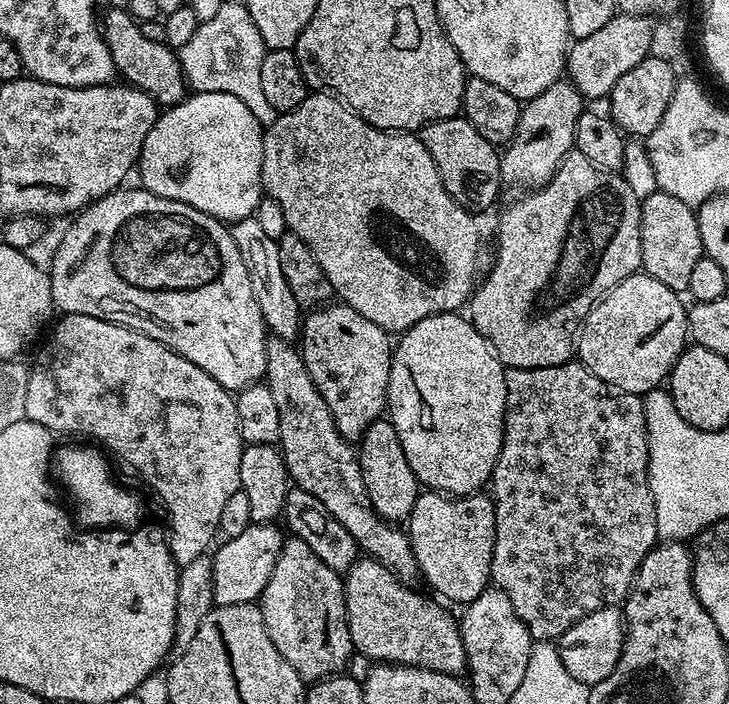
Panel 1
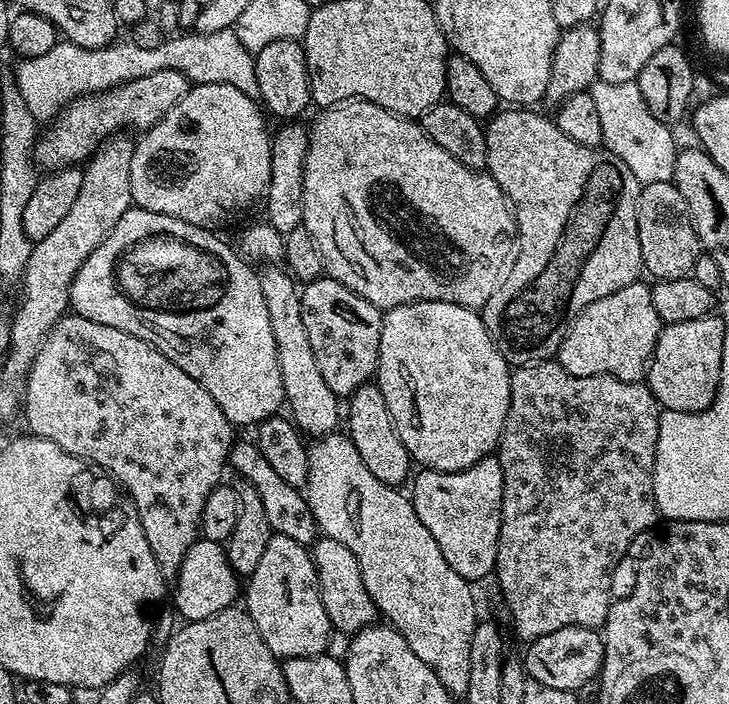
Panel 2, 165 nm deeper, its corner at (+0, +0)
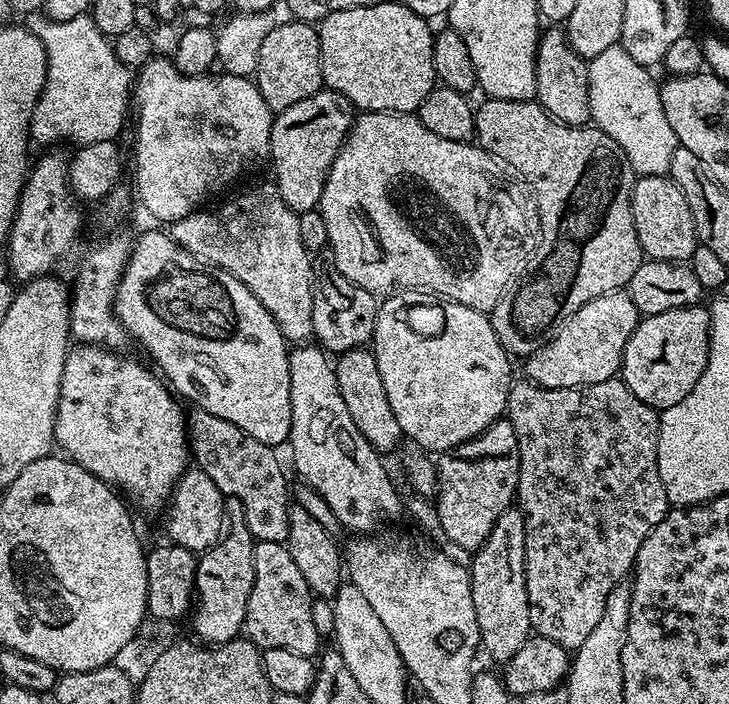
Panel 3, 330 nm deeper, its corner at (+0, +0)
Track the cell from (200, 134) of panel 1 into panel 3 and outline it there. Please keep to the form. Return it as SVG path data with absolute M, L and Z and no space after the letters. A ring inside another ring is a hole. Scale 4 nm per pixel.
M153 58L139 69L138 75L134 80L134 116L136 112L136 184L134 192L144 203L144 208L156 220L171 222L180 220L191 212L197 211L200 204L207 196L215 194L219 188L224 188L227 184L232 184L243 172L248 172L251 168L256 168L260 163L269 159L272 150L272 121L274 113L268 109L262 94L256 88L255 83L246 76L230 76L227 74L209 74L206 76L184 76L177 70L175 63L171 59L159 60Z

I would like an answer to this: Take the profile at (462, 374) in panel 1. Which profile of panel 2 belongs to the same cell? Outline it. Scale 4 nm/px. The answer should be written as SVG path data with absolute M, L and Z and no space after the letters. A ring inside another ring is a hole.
M416 300L412 304L403 304L397 308L389 308L383 313L384 325L380 331L380 357L376 363L374 383L382 390L382 398L386 398L386 406L390 410L390 418L398 430L398 438L402 438L402 446L406 446L408 455L421 469L433 468L439 472L461 472L474 466L482 458L493 455L500 443L500 435L506 422L506 414L510 410L510 382L513 369L506 357L500 353L486 330L484 317L479 311L463 308L454 302L441 300Z

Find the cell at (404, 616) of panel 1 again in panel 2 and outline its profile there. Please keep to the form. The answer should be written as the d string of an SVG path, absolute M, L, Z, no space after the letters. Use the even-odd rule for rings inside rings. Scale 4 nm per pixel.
M321 535L311 545L310 551L318 574L318 590L322 594L322 606L326 606L326 614L333 629L355 634L377 623L376 604L362 582L362 570L358 566L358 558L354 558L354 554L350 554L350 550L342 546L342 542L334 542L334 538L326 535Z

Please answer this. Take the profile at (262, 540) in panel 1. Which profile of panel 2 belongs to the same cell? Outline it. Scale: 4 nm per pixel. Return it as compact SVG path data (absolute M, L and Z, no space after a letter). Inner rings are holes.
M197 538L190 550L186 550L186 558L182 558L174 588L176 593L173 594L172 600L176 603L177 610L184 615L183 619L201 620L210 618L210 614L218 614L233 607L241 595L242 580L228 565L228 553L221 541Z

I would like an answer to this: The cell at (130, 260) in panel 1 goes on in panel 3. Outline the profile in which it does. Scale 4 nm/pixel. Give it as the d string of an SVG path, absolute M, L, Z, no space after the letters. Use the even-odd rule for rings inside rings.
M167 231L144 232L131 245L128 253L128 263L124 266L124 273L121 274L120 284L116 288L114 307L116 317L120 320L121 326L124 327L125 333L131 339L133 336L156 359L157 365L155 364L155 367L162 373L163 379L167 381L177 397L183 398L189 405L191 405L190 403L196 404L192 406L195 406L201 412L214 414L214 418L226 418L226 422L234 422L234 426L238 426L238 430L250 434L250 438L258 438L258 442L280 446L280 443L283 445L287 441L292 425L290 362L288 361L290 344L289 341L284 339L278 322L274 322L270 310L266 310L266 306L262 306L262 302L258 302L256 295L245 284L238 282L238 278L234 278L234 274L213 265L205 264L203 260L186 251L181 244L174 242Z

